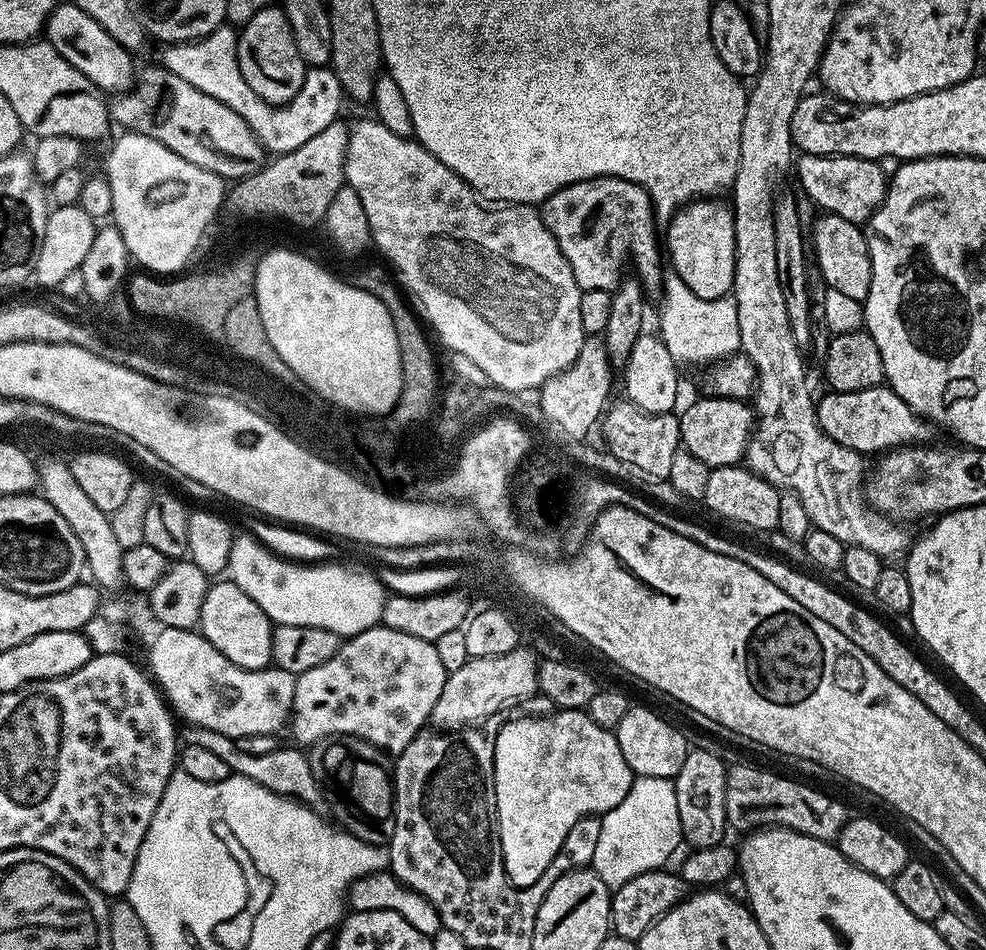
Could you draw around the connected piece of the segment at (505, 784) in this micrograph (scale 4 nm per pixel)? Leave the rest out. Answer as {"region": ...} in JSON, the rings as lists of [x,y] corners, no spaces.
{"region":[[[566,708],[547,716],[525,714],[517,720],[506,721],[495,737],[493,778],[496,783],[501,860],[509,883],[525,888],[538,882],[542,870],[550,866],[550,858],[558,854],[558,846],[562,846],[562,838],[570,834],[570,826],[574,826],[574,822],[588,816],[599,817],[614,810],[614,806],[626,798],[634,774],[626,758],[622,758],[615,731],[598,726],[598,722],[590,719],[584,710]]]}

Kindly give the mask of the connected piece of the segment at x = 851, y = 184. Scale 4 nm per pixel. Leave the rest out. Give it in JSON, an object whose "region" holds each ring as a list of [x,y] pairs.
{"region":[[[805,156],[795,161],[794,173],[800,179],[800,188],[825,213],[841,216],[851,224],[863,225],[876,207],[884,201],[886,177],[877,161],[857,156]]]}

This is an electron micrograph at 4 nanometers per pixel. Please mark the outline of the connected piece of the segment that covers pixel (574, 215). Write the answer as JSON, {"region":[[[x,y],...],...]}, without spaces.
{"region":[[[595,176],[582,182],[574,182],[562,190],[558,190],[542,205],[544,224],[554,234],[566,262],[570,262],[570,270],[574,270],[574,282],[583,291],[606,290],[612,292],[625,275],[624,263],[632,259],[636,267],[635,275],[645,289],[659,289],[666,275],[662,262],[662,244],[656,241],[658,221],[652,207],[648,191],[629,180],[617,176]]]}

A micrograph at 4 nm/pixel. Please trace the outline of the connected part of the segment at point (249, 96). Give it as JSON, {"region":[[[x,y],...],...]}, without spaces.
{"region":[[[221,26],[201,40],[168,44],[162,60],[163,67],[178,74],[178,78],[190,82],[190,86],[202,90],[202,94],[210,94],[210,98],[230,106],[230,110],[234,110],[234,114],[238,114],[238,118],[242,118],[242,122],[254,130],[258,142],[268,154],[298,150],[298,146],[310,142],[314,134],[322,134],[326,126],[338,119],[341,115],[340,103],[345,103],[346,97],[331,67],[309,67],[302,82],[302,90],[294,94],[292,101],[288,104],[271,104],[250,90],[246,78],[242,78],[242,70],[238,70],[237,35],[235,27]]]}

